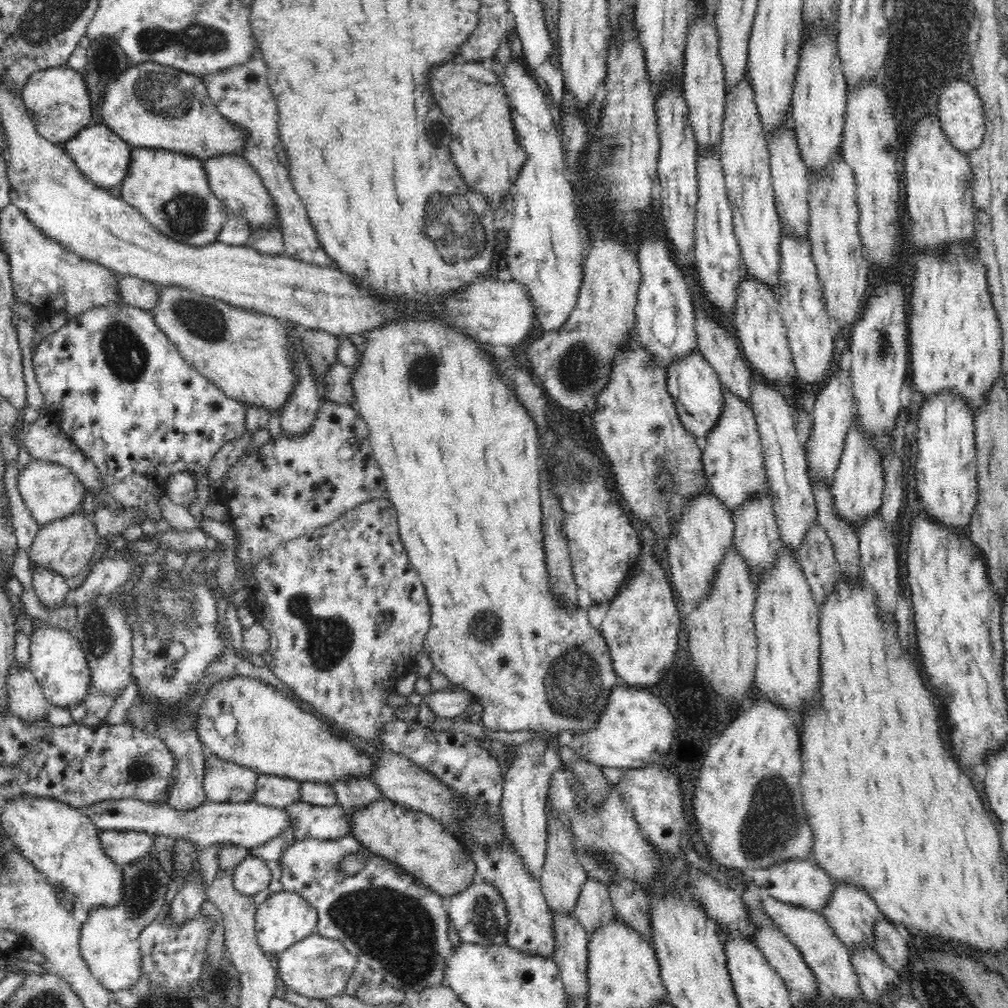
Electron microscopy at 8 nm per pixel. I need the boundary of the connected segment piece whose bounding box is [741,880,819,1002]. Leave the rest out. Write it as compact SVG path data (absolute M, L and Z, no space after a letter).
M753 880L745 884L745 889L741 893L741 899L746 905L746 909L748 909L748 915L750 915L749 920L753 922L753 942L763 952L770 966L783 978L788 988L799 990L804 1000L808 1000L808 1002L814 1000L816 1002L816 998L819 996L819 988L816 986L815 976L812 976L811 968L796 946L788 940L787 936L781 933L773 920L768 917L763 908L763 897L764 890L762 886L756 885Z

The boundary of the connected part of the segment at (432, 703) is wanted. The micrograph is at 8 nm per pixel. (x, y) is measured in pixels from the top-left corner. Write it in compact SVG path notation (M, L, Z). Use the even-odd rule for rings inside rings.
M454 686L452 688L434 691L429 695L428 706L437 716L444 718L458 717L468 710L475 700L466 689Z

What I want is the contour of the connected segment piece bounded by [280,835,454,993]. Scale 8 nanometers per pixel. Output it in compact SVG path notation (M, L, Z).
M351 835L336 840L310 838L294 842L280 860L283 890L298 893L316 909L318 926L314 934L339 940L352 956L365 963L366 967L380 975L392 987L405 993L408 991L415 993L426 987L442 986L447 958L454 948L448 940L450 918L446 908L447 899L424 885L401 866L379 855L367 853L366 866L354 876L344 876L339 871L338 863L344 860L344 856L360 852L365 853L360 842Z

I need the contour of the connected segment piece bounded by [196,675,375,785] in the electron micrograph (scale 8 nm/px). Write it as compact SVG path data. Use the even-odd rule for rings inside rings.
M233 676L217 680L203 694L203 700L197 710L197 733L199 739L211 752L220 758L245 766L260 774L288 777L298 782L322 782L334 784L338 780L348 780L352 776L370 778L375 767L375 757L358 751L349 739L338 732L334 733L330 725L311 713L298 707L297 700L286 697L285 693L276 690L272 685L262 682L260 678ZM221 714L233 714L238 721L236 730L228 736L222 736L214 727L216 718Z

